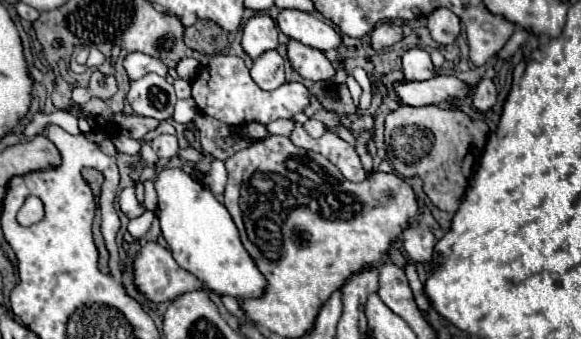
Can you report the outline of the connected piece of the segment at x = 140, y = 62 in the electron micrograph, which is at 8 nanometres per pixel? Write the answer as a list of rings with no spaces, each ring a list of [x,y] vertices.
[[[128,53],[124,59],[124,69],[126,69],[130,81],[136,81],[136,79],[144,77],[146,73],[158,73],[162,77],[166,77],[166,73],[168,73],[168,67],[160,59],[150,57],[146,53]]]

